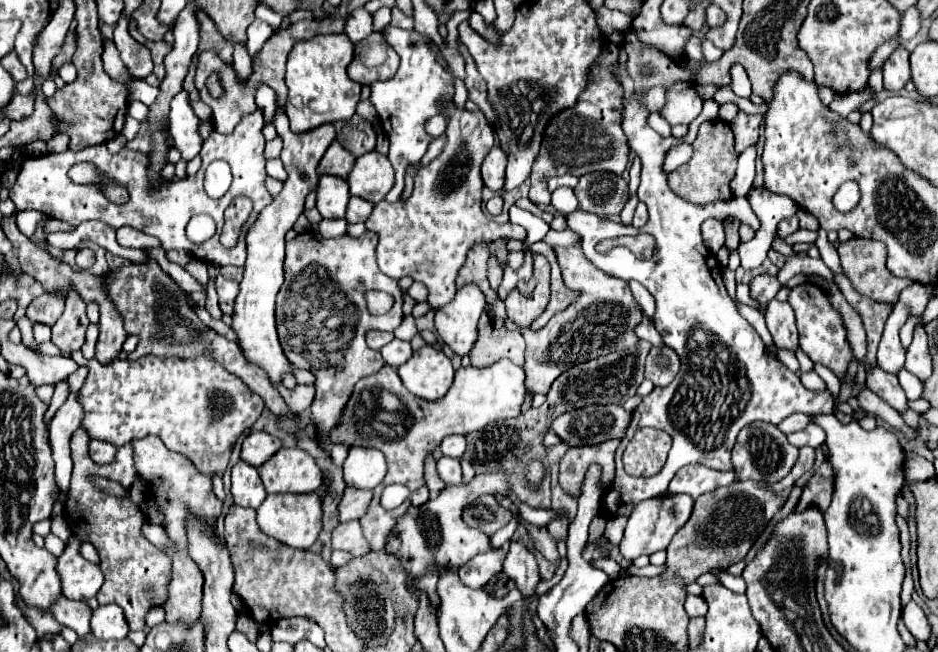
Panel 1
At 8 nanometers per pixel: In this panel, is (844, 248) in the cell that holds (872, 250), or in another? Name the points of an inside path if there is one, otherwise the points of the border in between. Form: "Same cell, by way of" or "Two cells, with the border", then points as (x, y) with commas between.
Same cell, by way of (858, 246)

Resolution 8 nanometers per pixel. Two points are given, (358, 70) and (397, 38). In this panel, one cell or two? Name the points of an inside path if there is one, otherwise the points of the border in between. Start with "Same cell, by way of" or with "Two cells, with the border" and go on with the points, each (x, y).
Two cells, with the border (370, 86), (376, 82), (385, 82), (392, 79), (400, 65), (399, 54), (386, 42), (386, 39), (380, 33)

